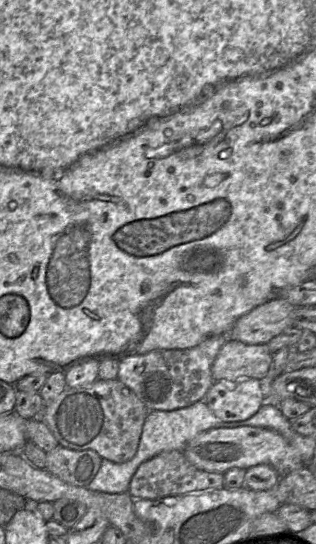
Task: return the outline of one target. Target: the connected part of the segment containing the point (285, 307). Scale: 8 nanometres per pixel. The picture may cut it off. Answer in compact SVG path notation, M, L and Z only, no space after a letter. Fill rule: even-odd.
M283 298L268 301L240 317L231 329L229 339L248 345L267 344L283 330L293 326L295 309Z

